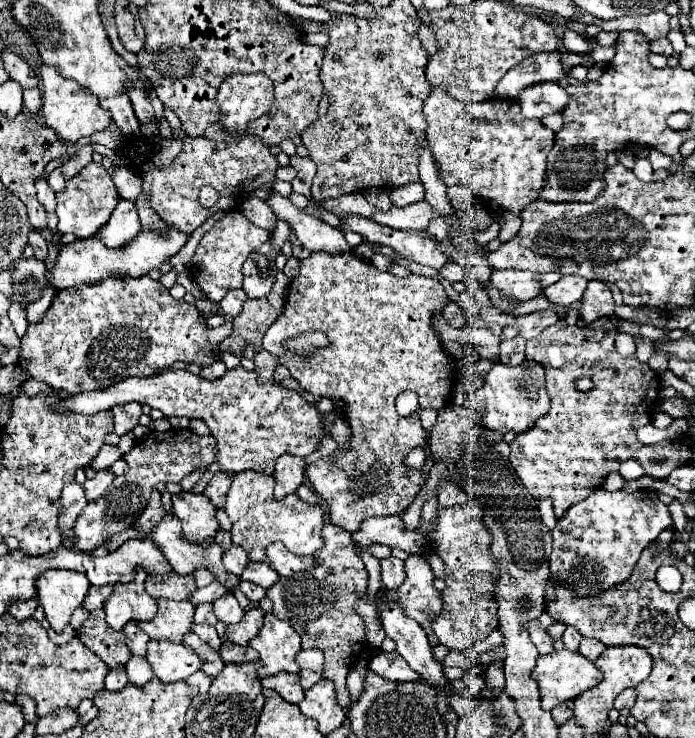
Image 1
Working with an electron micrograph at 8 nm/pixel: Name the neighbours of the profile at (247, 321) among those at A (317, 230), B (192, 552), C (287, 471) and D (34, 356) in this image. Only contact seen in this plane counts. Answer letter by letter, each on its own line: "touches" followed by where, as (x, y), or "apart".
A: apart
B: apart
C: apart
D: touches (226, 337)

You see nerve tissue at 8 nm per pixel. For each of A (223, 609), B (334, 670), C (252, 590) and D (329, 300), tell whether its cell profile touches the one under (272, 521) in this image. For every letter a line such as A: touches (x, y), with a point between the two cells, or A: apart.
A: apart
B: touches (322, 539)
C: apart
D: touches (324, 509)

